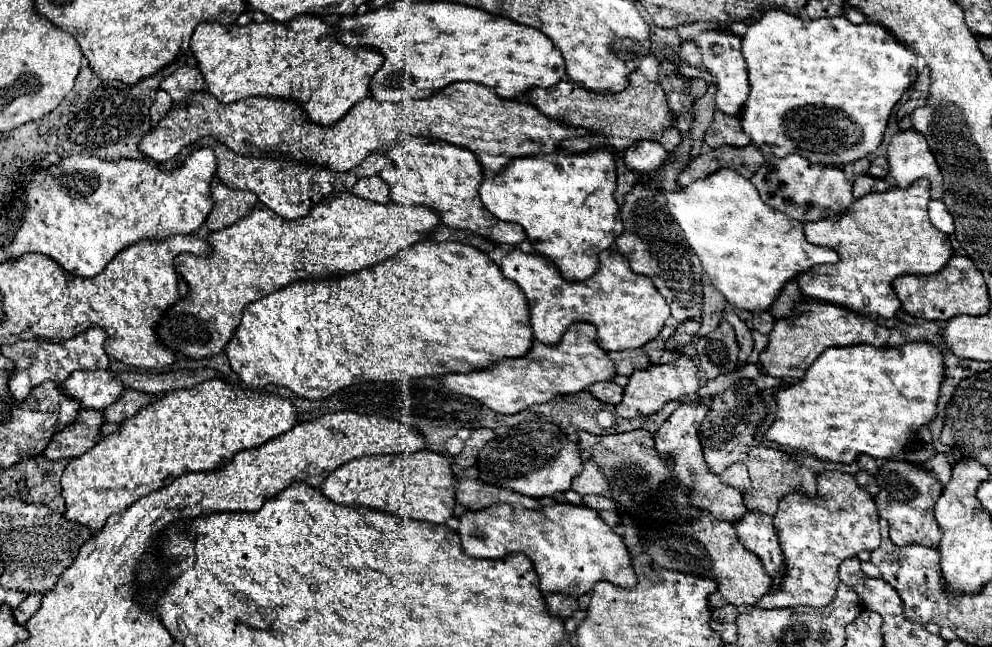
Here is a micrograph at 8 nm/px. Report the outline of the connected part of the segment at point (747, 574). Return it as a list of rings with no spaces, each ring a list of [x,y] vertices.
[[[701,512],[701,518],[689,524],[673,524],[663,530],[643,530],[645,552],[663,568],[673,568],[679,572],[699,572],[705,578],[715,580],[717,592],[709,596],[713,608],[725,604],[733,606],[755,606],[757,600],[771,590],[773,578],[765,572],[761,560],[749,552],[737,538],[733,524],[713,518],[709,512]]]

